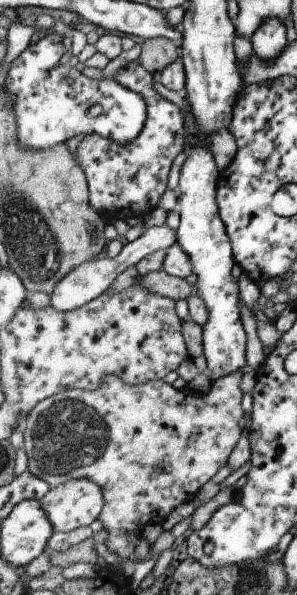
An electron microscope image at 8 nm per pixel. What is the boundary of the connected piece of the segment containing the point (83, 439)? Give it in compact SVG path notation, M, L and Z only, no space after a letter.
M243 372L230 374L225 378L212 382L211 389L206 394L196 394L188 388L177 389L175 386L165 382L165 380L156 380L150 383L142 385L131 386L124 381L123 378L117 375L106 376L105 382L97 390L90 391L87 389L66 389L59 391L55 396L42 400L34 409L33 412L26 418L26 422L23 428L23 434L25 436L25 452L28 458L28 470L33 475L46 480L52 487L58 487L65 484L70 480L75 479L89 479L96 482L99 487L103 489L105 501L102 515L99 521L103 524L103 528L107 530L109 536L105 543L107 547L116 552L121 558L128 559L141 538L143 538L144 528L151 523L162 522L171 516L171 512L175 508L179 508L183 502L189 502L193 496L210 482L211 478L223 468L223 466L229 466L230 456L237 446L237 443L241 440L242 436L246 434L247 430L245 424L245 412L243 412L243 406L241 406L241 400L243 400L243 390L241 390L241 378L243 378Z

